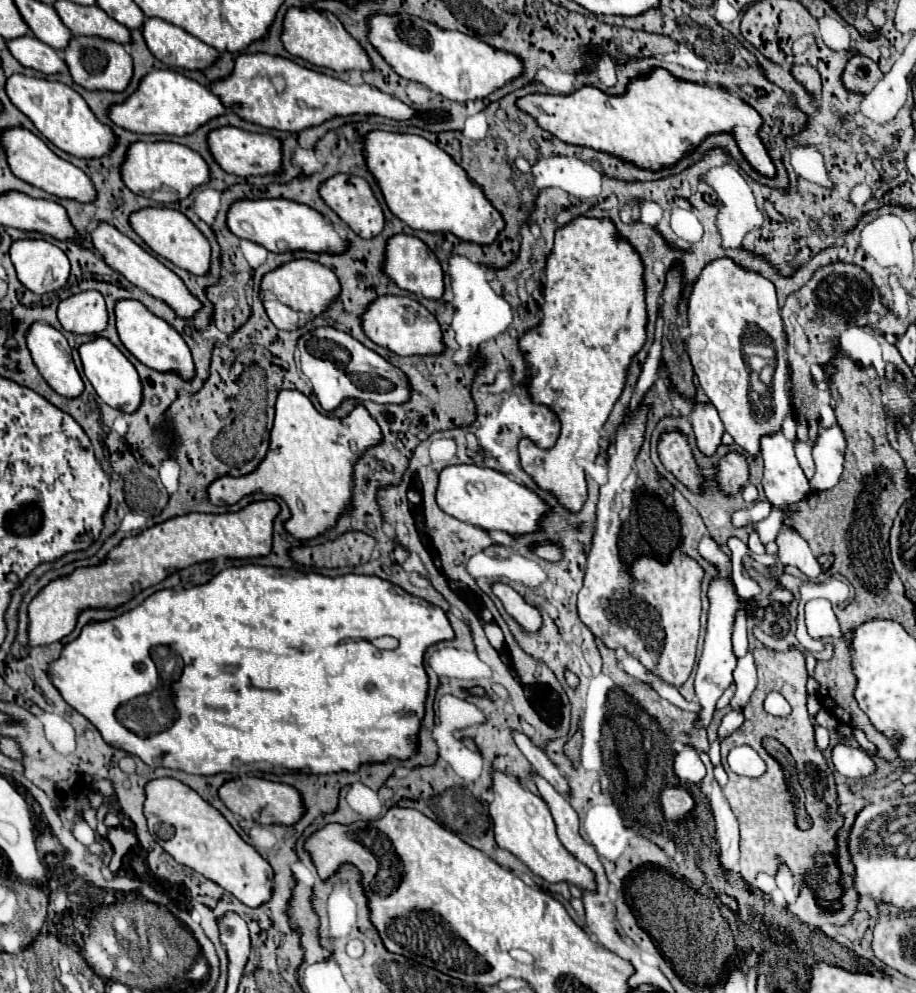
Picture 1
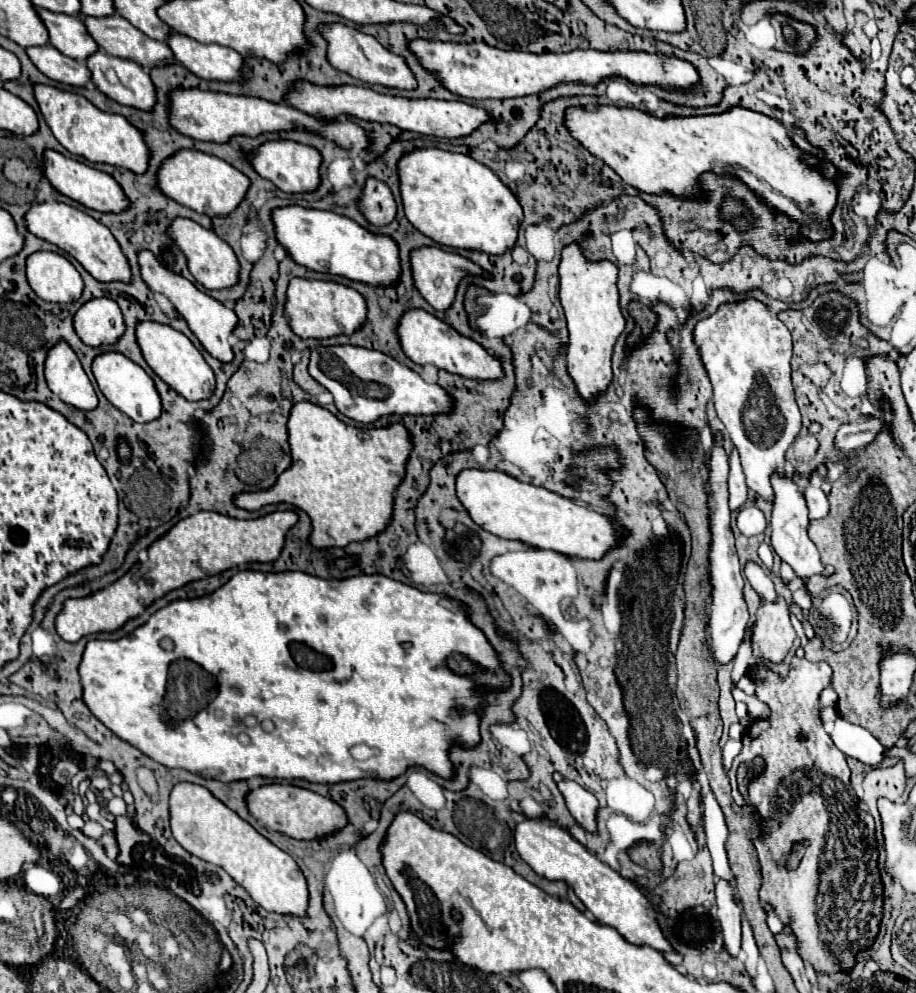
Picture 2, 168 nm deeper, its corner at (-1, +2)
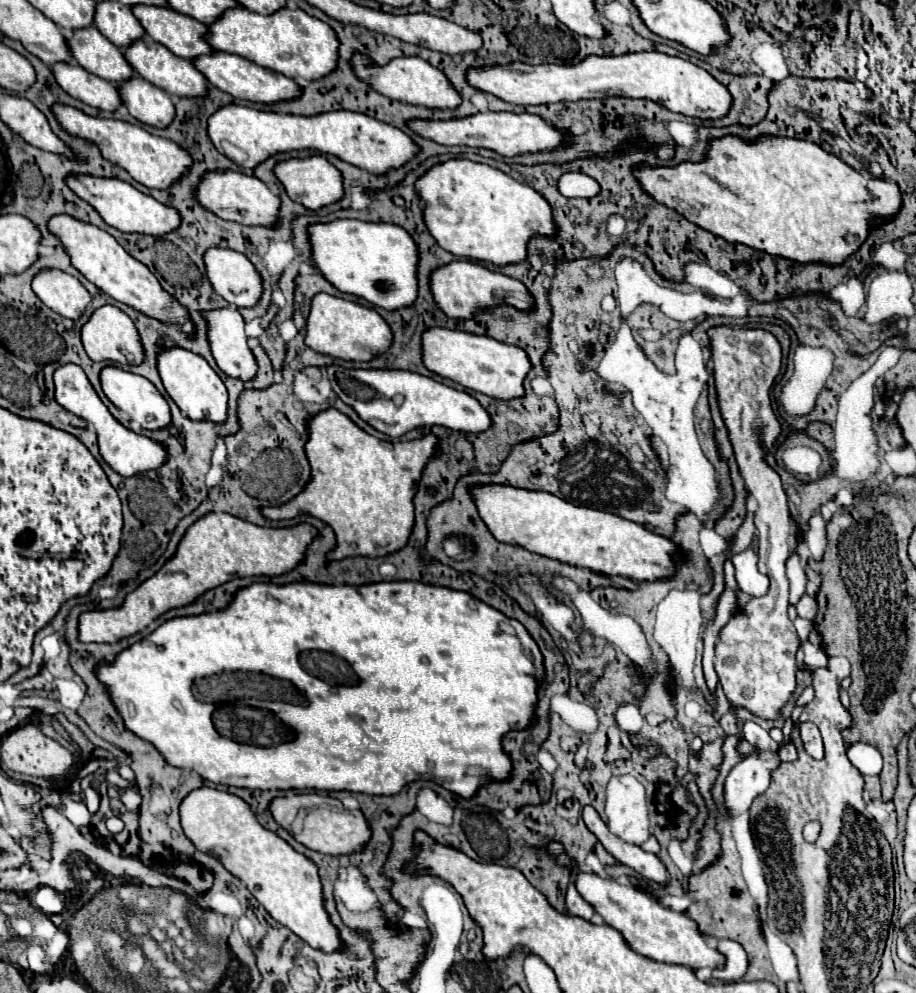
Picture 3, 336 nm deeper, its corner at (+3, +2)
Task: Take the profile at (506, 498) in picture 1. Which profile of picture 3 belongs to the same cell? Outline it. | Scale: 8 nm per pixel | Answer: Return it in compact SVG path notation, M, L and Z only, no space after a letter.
M470 484L468 490L482 522L492 536L504 544L516 544L534 554L578 568L630 580L658 580L668 578L674 572L670 552L676 550L676 544L616 514L574 506L550 492L514 488L508 484Z

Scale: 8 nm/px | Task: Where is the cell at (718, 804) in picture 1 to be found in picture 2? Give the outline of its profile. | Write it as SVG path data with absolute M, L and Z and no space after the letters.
M716 882L716 916L722 926L724 944L732 956L740 952L740 916L742 906L734 900L734 882Z

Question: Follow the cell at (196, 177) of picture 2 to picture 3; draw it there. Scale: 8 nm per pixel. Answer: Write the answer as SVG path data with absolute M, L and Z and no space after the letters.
M208 170L202 174L194 198L204 210L214 212L222 220L232 220L238 224L250 224L250 226L274 226L276 216L278 216L278 206L280 198L268 190L268 186L254 178L246 176L242 172L234 170Z

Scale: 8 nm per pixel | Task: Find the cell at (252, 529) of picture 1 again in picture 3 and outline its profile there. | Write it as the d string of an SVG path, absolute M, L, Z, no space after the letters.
M210 512L198 518L182 536L176 554L134 592L124 596L124 602L108 610L82 612L78 618L80 642L118 642L130 634L144 630L156 616L170 608L190 604L202 592L216 588L232 576L278 576L292 570L302 558L316 530L310 524L286 528L264 528L240 520L224 512Z

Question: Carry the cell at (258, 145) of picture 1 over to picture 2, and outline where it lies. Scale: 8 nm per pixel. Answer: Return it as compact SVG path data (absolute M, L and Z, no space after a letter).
M282 140L282 142L266 142L258 148L258 152L252 154L252 166L254 170L276 184L286 194L304 194L304 192L314 192L320 186L320 164L322 164L322 154L306 144L298 144L292 140Z

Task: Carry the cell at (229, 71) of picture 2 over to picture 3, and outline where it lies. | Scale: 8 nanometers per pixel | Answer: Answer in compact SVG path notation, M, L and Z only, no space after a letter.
M212 50L210 54L200 54L196 58L190 60L194 64L194 68L204 74L204 78L208 80L208 84L220 88L222 92L232 94L234 98L242 98L242 100L250 100L250 102L260 102L260 104L268 104L268 102L278 102L278 100L292 100L296 96L300 96L300 86L284 76L278 74L274 70L262 68L238 54L230 54L230 52L220 52L220 50Z

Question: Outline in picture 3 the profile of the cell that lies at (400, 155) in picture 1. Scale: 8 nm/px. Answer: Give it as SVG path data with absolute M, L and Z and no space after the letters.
M452 158L432 166L416 180L416 194L420 198L422 216L428 232L440 248L460 258L484 260L496 266L522 262L526 258L526 242L532 234L554 234L554 222L548 202L530 186L514 180L512 176L488 164L478 164L466 158Z

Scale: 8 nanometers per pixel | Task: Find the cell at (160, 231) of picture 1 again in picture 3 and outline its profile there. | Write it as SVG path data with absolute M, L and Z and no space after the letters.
M212 246L204 252L204 266L208 282L226 302L246 308L258 302L262 280L244 254Z

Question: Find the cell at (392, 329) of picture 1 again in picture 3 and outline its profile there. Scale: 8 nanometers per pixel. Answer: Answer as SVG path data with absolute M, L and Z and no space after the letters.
M426 328L422 332L422 364L430 372L450 378L464 388L502 400L524 396L522 380L530 370L530 360L522 348L502 344L488 336L476 336L450 328Z

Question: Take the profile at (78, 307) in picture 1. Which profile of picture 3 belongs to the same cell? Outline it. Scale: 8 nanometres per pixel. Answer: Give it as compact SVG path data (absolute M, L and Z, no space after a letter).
M104 304L92 312L88 322L82 326L82 344L86 354L94 362L102 360L114 360L120 364L140 364L142 360L142 348L140 348L140 338L136 332L134 322L116 306Z

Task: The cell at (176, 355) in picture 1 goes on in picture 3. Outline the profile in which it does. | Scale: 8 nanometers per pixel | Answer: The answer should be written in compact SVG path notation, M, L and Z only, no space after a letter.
M180 346L174 348L160 348L156 356L156 366L160 372L160 378L164 382L164 388L168 396L176 402L176 406L192 420L214 420L224 422L226 420L226 402L228 392L220 376L208 366L208 362Z

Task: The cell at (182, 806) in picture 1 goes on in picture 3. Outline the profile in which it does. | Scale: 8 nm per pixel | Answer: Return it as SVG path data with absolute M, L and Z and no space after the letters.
M214 788L192 790L180 802L180 824L186 838L200 852L218 858L230 874L246 882L252 896L276 922L290 928L312 948L324 952L340 948L338 930L332 926L322 906L318 868L306 856L292 850L274 832L262 828L242 798Z

